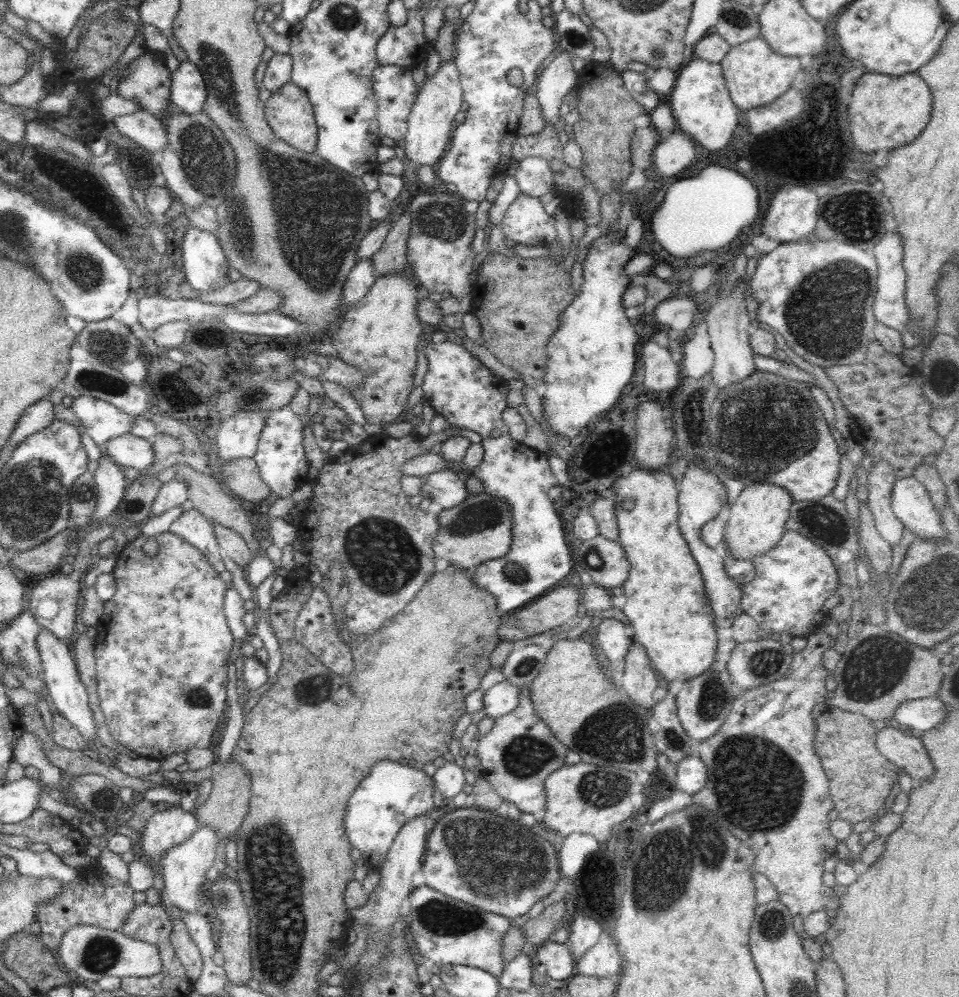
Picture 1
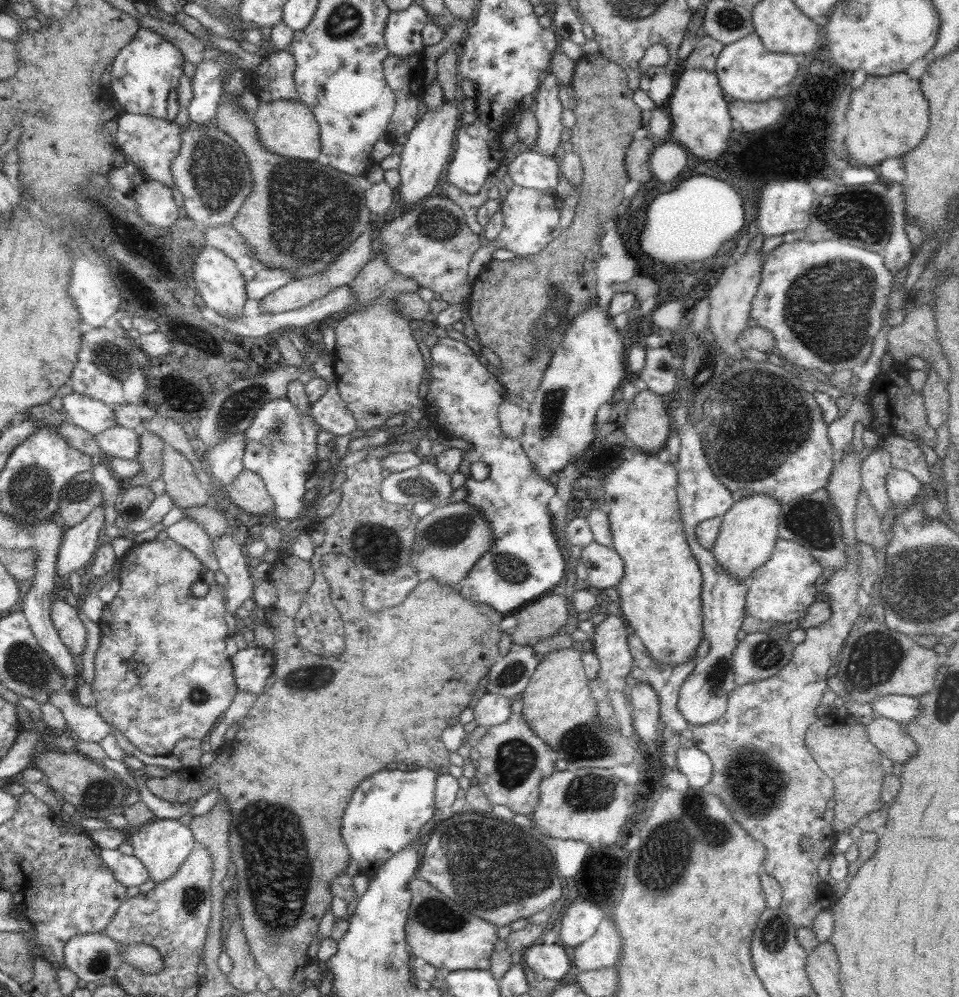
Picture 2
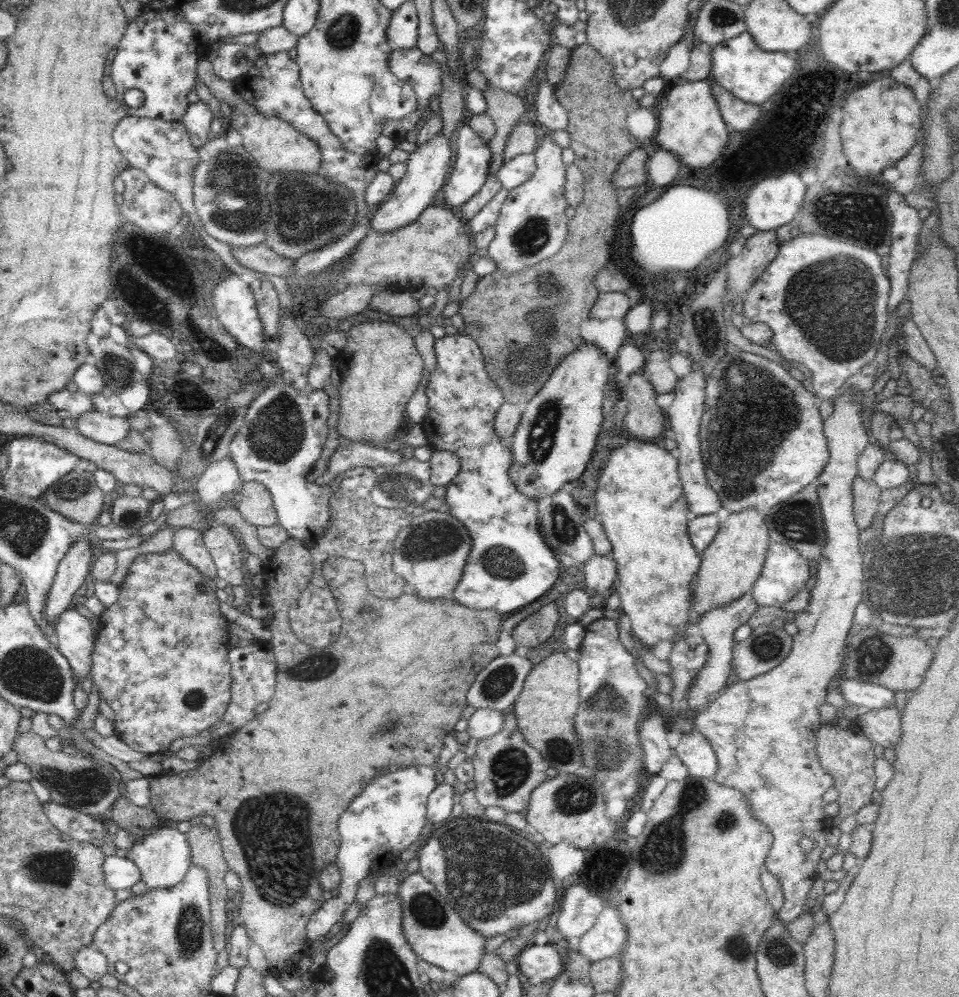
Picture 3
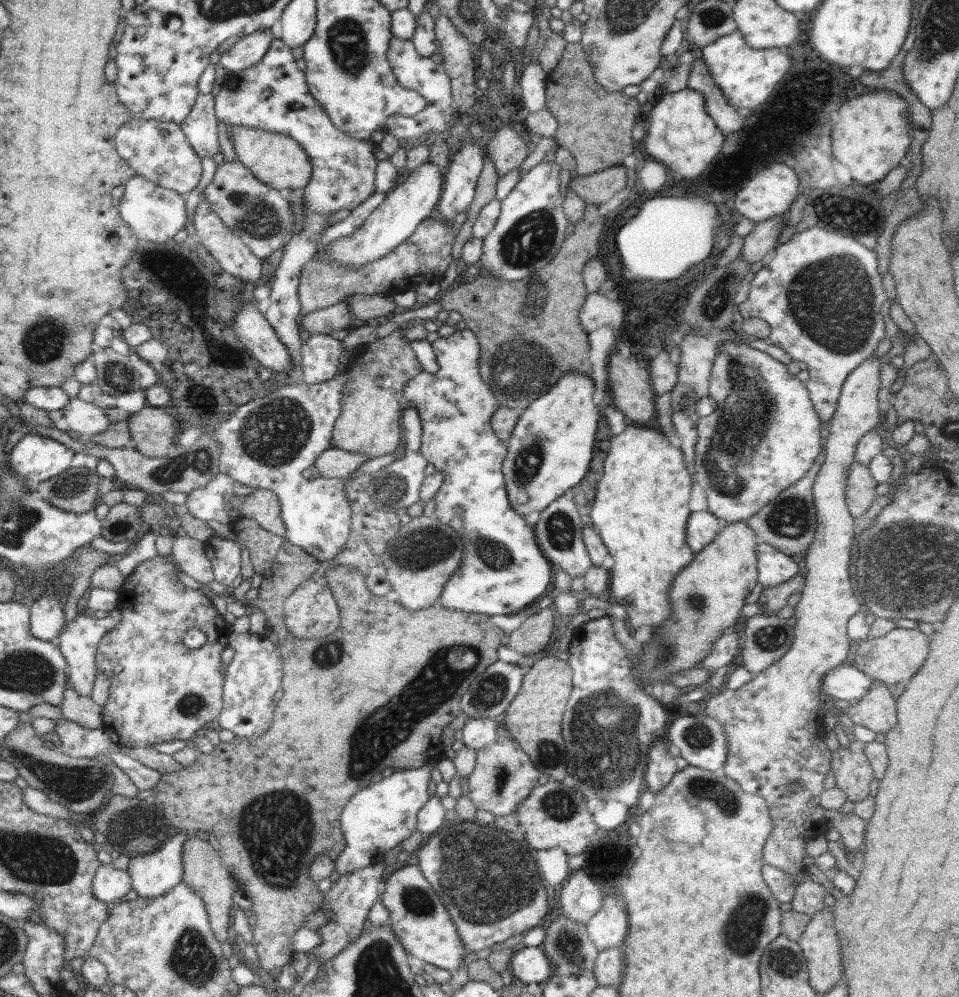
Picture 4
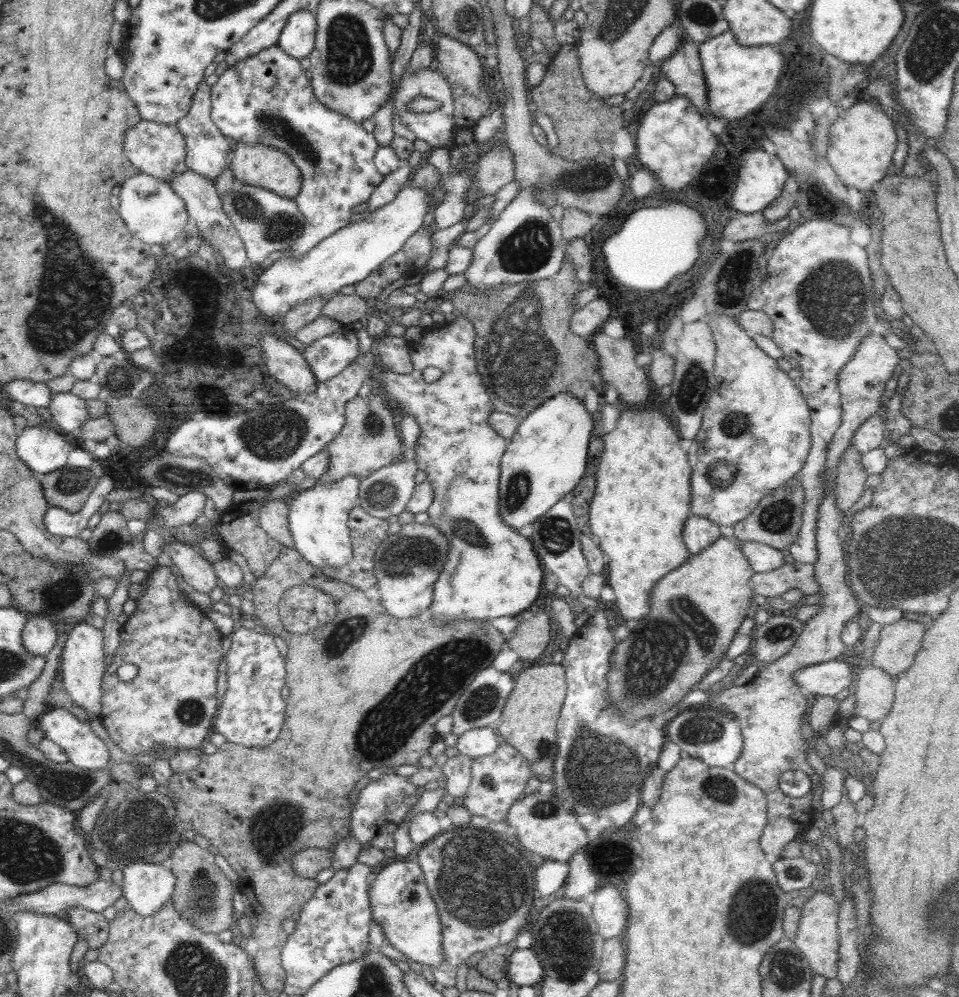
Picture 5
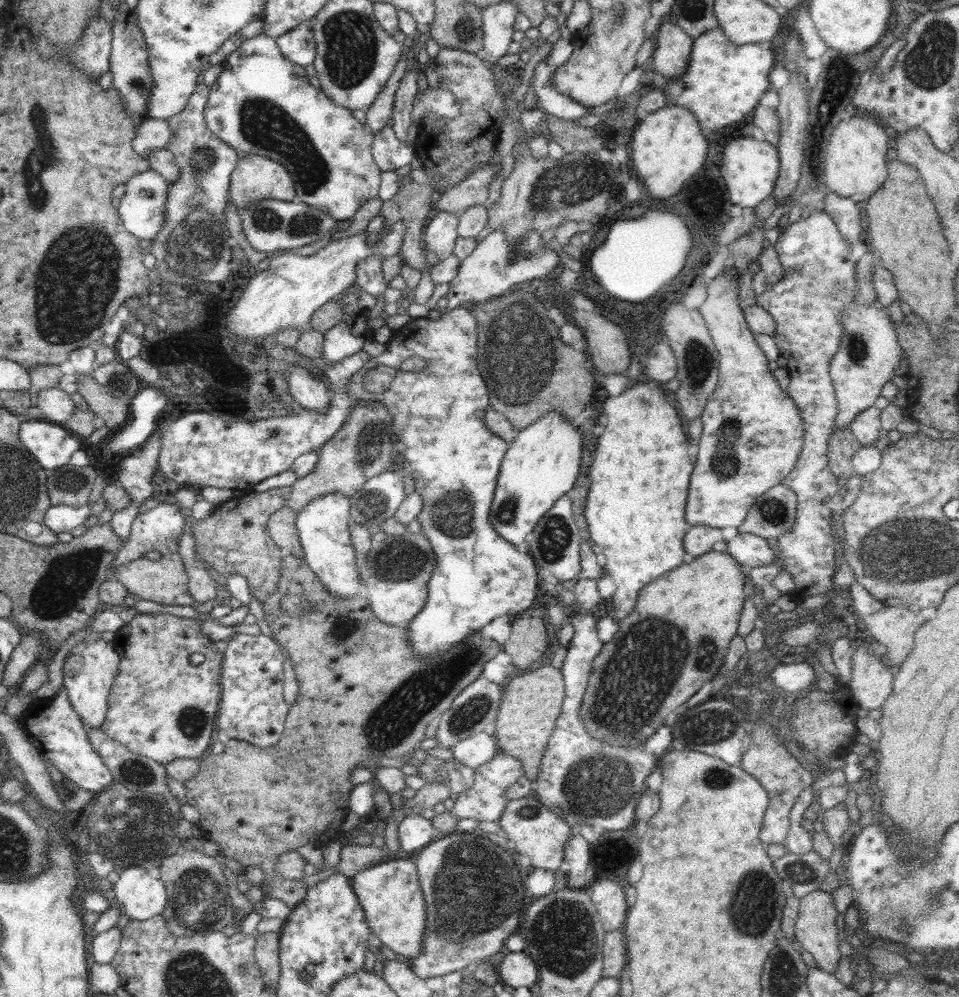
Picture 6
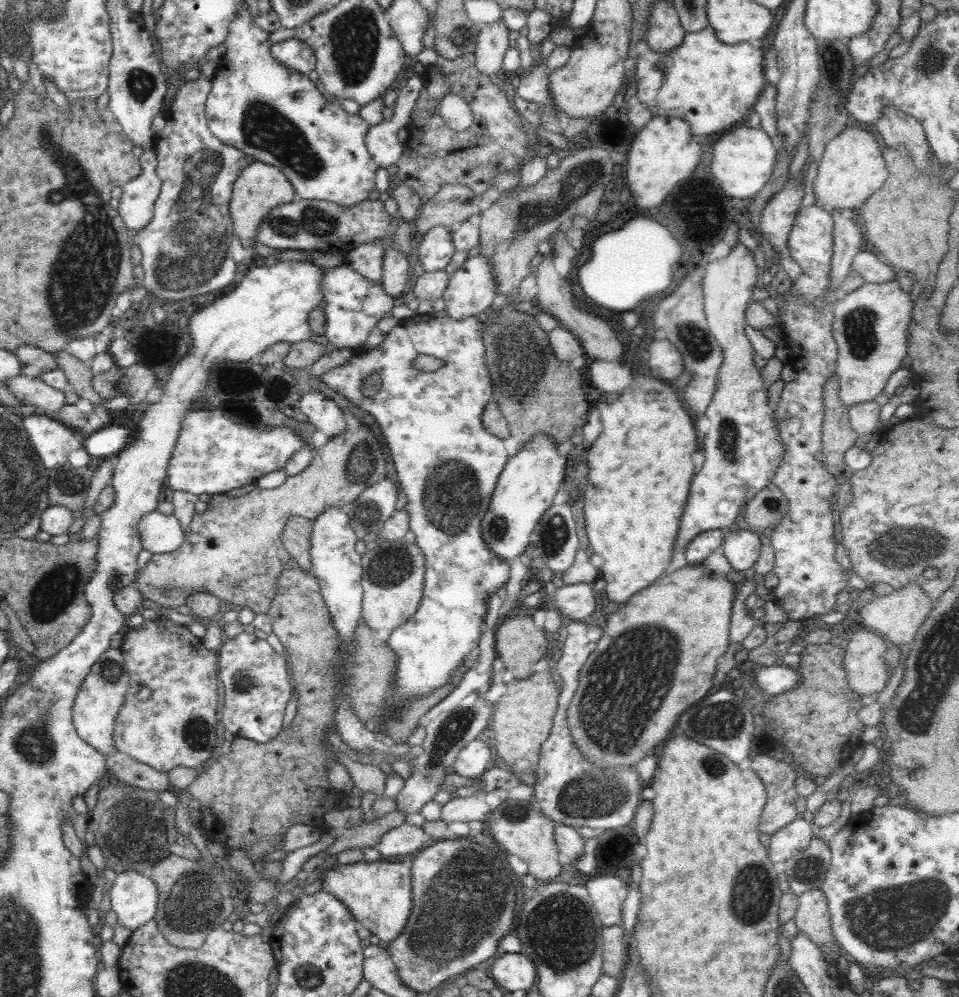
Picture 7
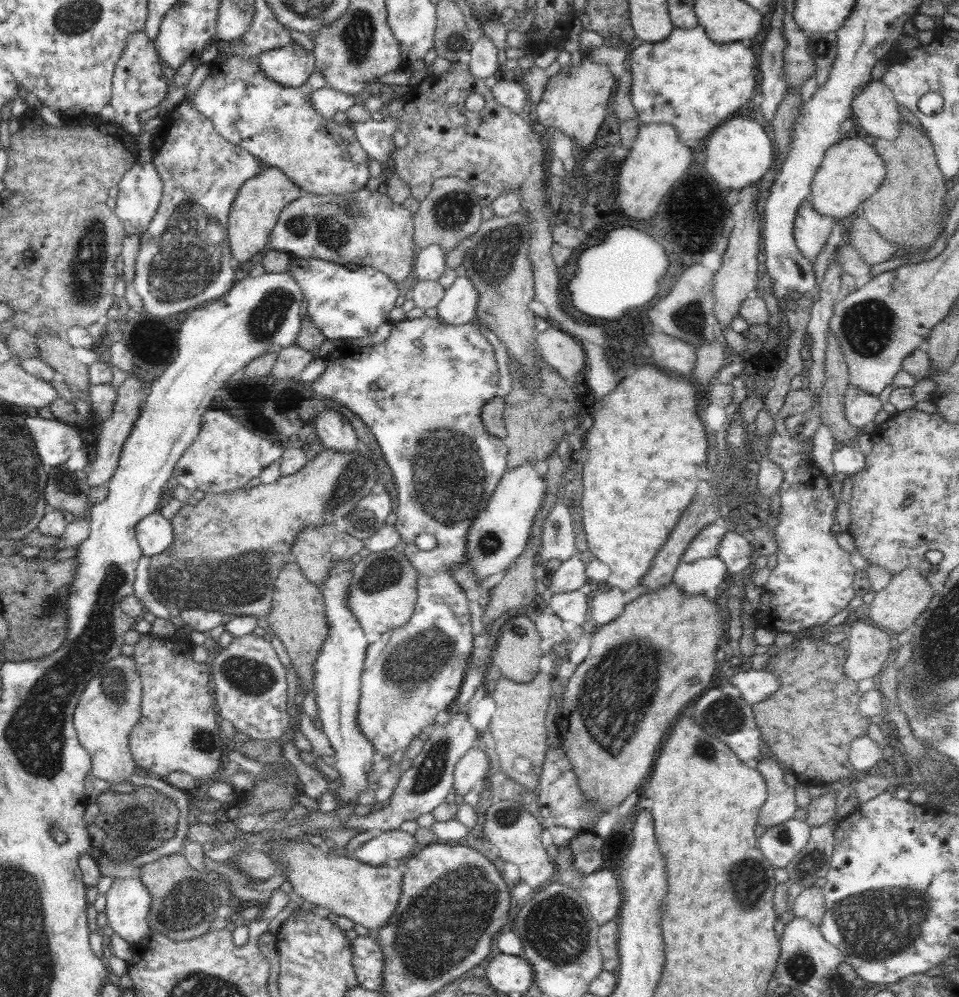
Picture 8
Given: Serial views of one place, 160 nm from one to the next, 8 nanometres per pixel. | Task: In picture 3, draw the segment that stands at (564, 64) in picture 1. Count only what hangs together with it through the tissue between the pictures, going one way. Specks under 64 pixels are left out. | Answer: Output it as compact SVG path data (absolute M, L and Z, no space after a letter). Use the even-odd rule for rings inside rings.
M548 131L543 142L533 152L536 172L519 187L508 191L494 226L495 235L488 255L500 270L520 272L557 254L565 243L570 220L566 217L565 172L562 147L552 141Z

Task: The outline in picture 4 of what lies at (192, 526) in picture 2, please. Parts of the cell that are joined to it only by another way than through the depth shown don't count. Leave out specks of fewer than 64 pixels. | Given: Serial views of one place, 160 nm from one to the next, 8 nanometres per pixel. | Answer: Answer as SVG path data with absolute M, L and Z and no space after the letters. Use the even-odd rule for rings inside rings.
M190 536L175 537L170 555L184 574L201 582L204 592L208 590L208 584L215 578L205 553L205 543Z

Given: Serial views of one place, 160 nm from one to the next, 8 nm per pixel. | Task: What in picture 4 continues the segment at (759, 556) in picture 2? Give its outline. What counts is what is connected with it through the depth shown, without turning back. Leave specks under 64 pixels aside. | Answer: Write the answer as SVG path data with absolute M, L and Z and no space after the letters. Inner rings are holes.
M744 520L730 522L714 537L714 540L710 541L710 544L707 544L700 552L695 553L695 557L690 561L690 564L687 564L680 572L678 572L669 588L669 601L671 604L670 616L653 630L652 639L649 640L648 643L643 644L643 655L640 658L638 658L638 656L632 656L631 668L633 668L633 672L635 672L635 678L639 683L639 686L645 688L648 684L664 684L665 682L670 682L669 678L671 678L671 674L699 666L699 662L701 662L705 656L709 655L709 650L715 645L715 640L722 636L722 633L728 628L737 624L737 620L742 614L742 608L744 608L744 604L747 603L747 596L751 593L751 589L759 584L757 579L758 559L756 547L760 542L761 539L756 536L756 533L745 523Z

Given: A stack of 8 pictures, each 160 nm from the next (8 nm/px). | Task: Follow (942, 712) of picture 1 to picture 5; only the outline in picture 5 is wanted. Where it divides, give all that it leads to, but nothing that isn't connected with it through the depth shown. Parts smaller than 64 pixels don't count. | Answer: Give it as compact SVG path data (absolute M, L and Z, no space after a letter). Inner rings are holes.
M824 661L795 670L792 678L804 693L836 696L844 688L852 689L856 666L845 661Z

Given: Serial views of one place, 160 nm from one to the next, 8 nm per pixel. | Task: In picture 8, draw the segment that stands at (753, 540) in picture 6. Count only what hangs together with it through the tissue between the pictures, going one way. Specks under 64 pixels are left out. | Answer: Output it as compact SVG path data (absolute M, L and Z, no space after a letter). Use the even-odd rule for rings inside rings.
M729 525L728 531L718 545L717 557L725 562L727 572L732 577L738 576L742 570L750 566L754 552L753 544Z

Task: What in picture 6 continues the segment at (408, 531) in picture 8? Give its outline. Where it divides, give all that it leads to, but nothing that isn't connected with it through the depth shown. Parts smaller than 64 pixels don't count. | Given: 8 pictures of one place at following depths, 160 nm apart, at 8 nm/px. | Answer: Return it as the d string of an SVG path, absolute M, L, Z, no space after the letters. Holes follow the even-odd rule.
M463 307L452 312L444 311L437 320L412 318L393 332L388 343L390 346L380 356L370 358L370 362L366 362L364 368L350 378L347 389L350 395L361 398L361 403L370 405L381 402L388 409L400 427L396 438L404 444L402 472L412 476L416 491L422 497L417 520L420 522L420 532L434 549L437 564L427 582L426 604L406 626L408 641L418 656L432 656L452 649L499 616L528 614L538 590L541 570L534 559L528 551L526 554L520 553L516 546L504 540L489 521L500 465L509 443L491 430L484 430L484 406L489 400L486 382L476 366L477 326L475 316ZM411 356L420 356L427 363L423 372L402 372L401 363ZM379 366L395 368L396 376L388 388L380 393L372 393L364 388L363 380L367 372Z

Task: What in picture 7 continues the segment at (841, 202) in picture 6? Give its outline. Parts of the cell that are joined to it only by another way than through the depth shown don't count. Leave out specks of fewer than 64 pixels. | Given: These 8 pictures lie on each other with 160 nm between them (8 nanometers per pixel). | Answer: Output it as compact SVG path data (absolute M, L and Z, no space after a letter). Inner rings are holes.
M828 209L833 216L833 253L831 258L831 271L829 286L840 288L851 272L854 255L867 247L860 227L852 219L842 217L841 209Z

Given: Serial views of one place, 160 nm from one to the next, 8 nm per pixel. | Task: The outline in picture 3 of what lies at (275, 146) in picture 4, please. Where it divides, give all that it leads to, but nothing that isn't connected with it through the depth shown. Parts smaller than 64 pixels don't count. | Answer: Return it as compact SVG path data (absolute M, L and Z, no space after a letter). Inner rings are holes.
M203 54L199 58L197 66L198 79L211 90L211 93L218 101L226 102L232 113L225 121L225 128L236 130L241 135L243 147L248 154L255 158L255 163L265 171L272 172L306 172L308 174L319 173L321 168L322 155L319 146L300 133L285 120L277 116L266 118L248 104L236 90L233 81L225 81L218 78L213 71L212 58L210 54Z

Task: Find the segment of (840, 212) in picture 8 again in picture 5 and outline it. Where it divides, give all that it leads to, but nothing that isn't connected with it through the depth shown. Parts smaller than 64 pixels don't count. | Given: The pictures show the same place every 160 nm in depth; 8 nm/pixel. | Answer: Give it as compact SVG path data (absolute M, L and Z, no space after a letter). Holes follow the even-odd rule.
M861 101L846 109L829 127L830 143L826 159L847 188L856 188L870 194L884 178L893 164L896 150L896 131L893 120L882 110L879 103Z

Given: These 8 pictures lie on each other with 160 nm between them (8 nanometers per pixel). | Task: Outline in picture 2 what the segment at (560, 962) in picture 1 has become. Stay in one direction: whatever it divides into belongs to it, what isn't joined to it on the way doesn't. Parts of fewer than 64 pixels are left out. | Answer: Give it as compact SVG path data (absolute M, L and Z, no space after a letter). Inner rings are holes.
M536 942L523 951L523 959L526 966L540 972L543 978L562 980L570 970L570 958L558 943Z

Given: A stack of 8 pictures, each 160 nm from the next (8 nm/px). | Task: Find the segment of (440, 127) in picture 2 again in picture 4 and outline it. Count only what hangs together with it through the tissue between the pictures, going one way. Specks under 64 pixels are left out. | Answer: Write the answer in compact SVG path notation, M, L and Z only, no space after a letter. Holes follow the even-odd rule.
M429 160L408 172L391 191L385 194L385 199L367 216L358 230L329 244L323 258L359 268L392 252L414 234L416 227L430 216L434 206L439 203L442 192L441 174L442 170Z

